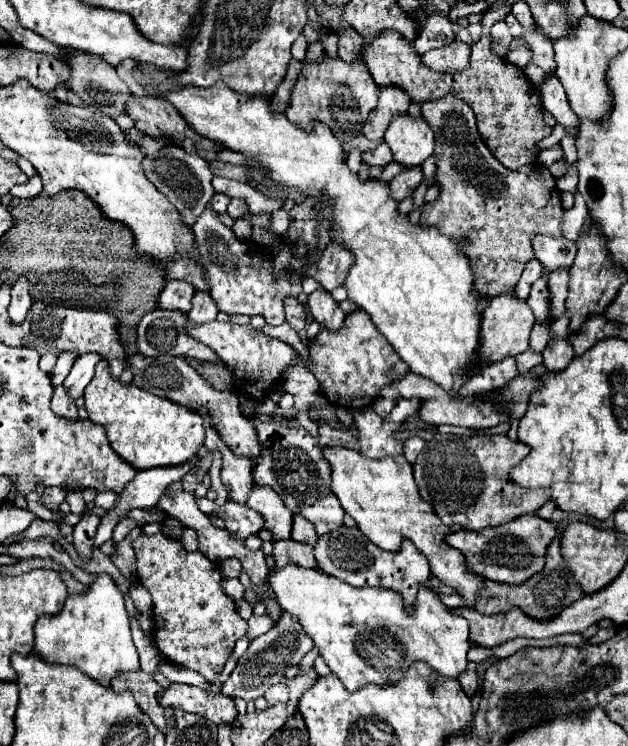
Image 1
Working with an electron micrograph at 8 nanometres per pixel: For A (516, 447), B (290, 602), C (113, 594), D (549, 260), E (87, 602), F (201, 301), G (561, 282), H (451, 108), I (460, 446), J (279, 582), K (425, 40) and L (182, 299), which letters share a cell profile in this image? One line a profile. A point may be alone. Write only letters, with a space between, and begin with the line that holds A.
A I
B J
C E
D
F
G
H
K
L

